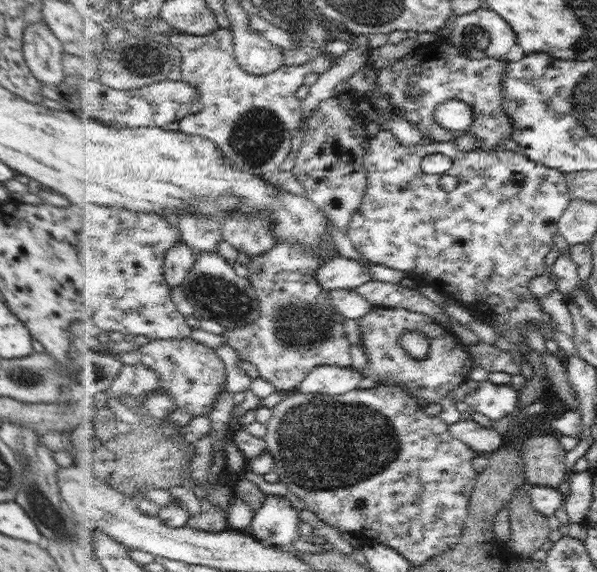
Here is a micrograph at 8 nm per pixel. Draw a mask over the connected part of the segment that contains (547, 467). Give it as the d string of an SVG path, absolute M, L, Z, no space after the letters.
M534 435L524 438L525 477L529 485L557 489L565 475L565 450L554 436Z

